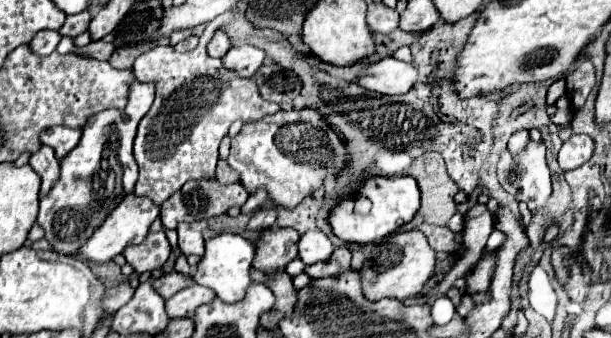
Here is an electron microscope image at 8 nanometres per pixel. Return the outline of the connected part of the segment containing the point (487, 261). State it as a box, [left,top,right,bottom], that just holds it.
[465,251,495,295]

